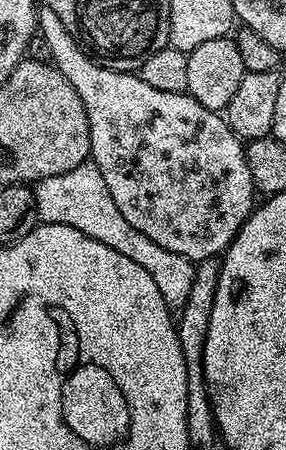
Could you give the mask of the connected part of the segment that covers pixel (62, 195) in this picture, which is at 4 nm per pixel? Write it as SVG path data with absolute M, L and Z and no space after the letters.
M89 161L78 165L78 169L70 169L70 173L40 179L32 187L32 192L40 223L70 225L70 229L78 229L78 233L86 233L86 237L94 237L94 241L102 241L102 245L118 249L118 253L130 257L130 261L142 265L142 269L150 273L168 307L179 309L186 305L190 285L194 285L196 263L178 253L170 253L170 249L162 249L162 245L154 245L146 233L138 233L138 229L122 217L118 205L114 205L114 197L110 197L110 189L106 189L106 181L95 163Z

